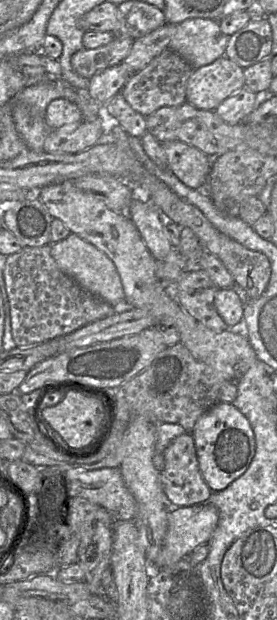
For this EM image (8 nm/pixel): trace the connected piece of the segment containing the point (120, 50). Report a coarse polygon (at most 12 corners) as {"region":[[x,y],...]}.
{"region":[[115,37],[71,58],[79,76],[94,75],[123,62],[134,39]]}

